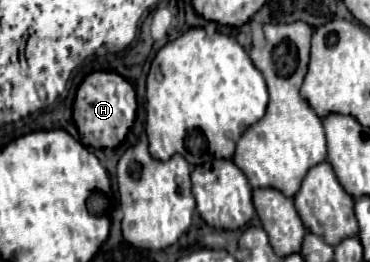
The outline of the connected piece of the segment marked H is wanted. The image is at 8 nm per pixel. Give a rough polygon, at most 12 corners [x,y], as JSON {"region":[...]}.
{"region":[[113,71],[77,87],[79,141],[119,145],[133,125],[135,89]]}

